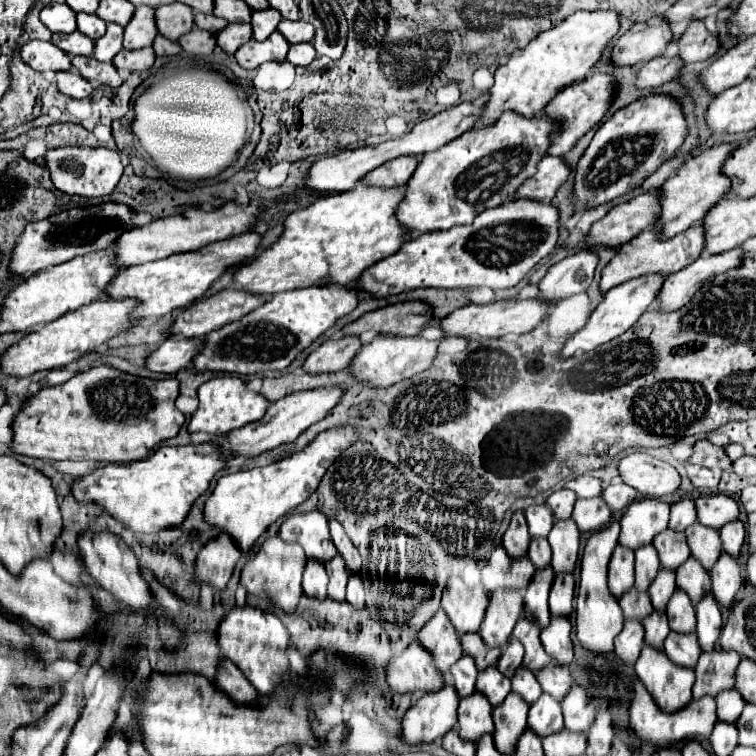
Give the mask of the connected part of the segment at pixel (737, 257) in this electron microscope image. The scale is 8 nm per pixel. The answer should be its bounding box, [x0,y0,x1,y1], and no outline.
[659,248,743,310]

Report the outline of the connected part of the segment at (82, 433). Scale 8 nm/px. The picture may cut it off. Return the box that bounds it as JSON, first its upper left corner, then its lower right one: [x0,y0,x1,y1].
[11,364,185,460]

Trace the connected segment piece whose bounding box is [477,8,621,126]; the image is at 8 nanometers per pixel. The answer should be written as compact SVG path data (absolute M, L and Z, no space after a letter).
M609 8L593 12L579 10L551 30L541 32L527 44L525 50L515 50L509 56L509 62L497 68L495 84L489 90L491 96L487 108L483 110L477 126L487 126L495 122L505 110L515 110L523 116L533 116L543 110L561 90L565 90L569 84L583 80L591 72L591 68L605 54L607 44L617 36L619 28L619 14Z

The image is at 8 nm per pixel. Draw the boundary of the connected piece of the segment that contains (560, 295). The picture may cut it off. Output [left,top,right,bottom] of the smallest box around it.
[539,248,599,302]

